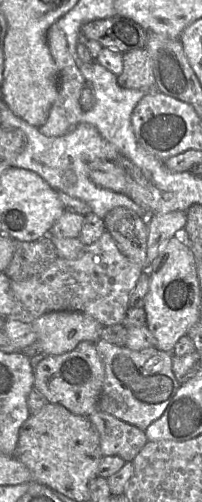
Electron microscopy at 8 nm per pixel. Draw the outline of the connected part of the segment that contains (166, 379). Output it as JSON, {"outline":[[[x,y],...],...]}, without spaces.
{"outline":[[[99,339],[95,345],[105,370],[105,379],[97,409],[145,432],[151,423],[163,415],[181,385],[172,370],[172,354],[156,348],[134,351],[127,346],[119,347],[102,339]]]}

